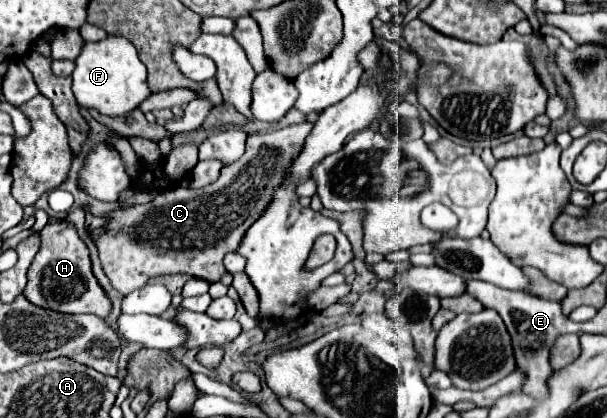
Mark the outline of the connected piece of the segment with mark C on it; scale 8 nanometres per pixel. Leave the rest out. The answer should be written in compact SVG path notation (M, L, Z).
M301 122L275 132L251 134L245 154L229 168L223 168L217 182L201 190L171 186L147 204L111 212L109 232L97 240L97 250L113 288L129 294L155 276L177 272L217 282L227 272L223 266L225 254L241 244L245 232L273 202L275 192L287 184L289 168L311 130L311 122Z

